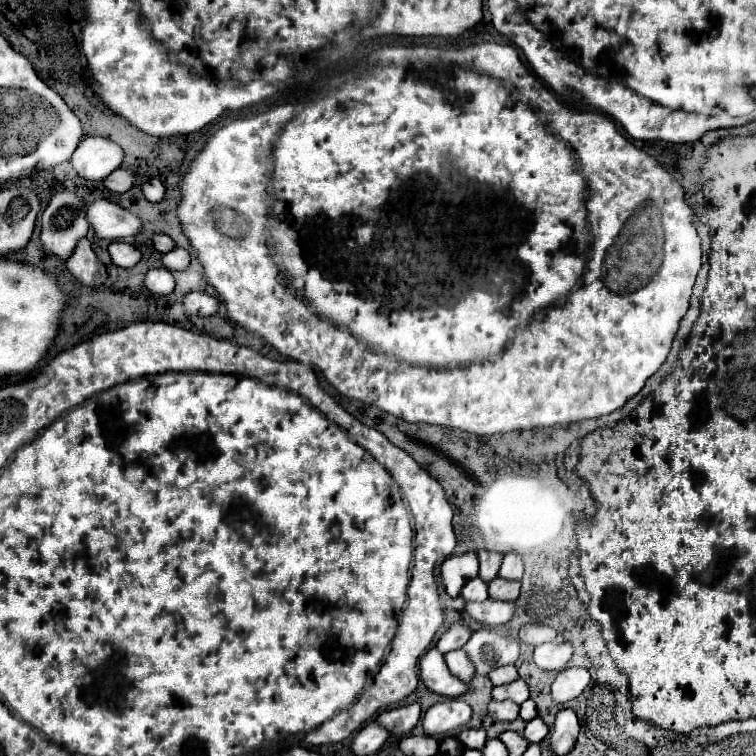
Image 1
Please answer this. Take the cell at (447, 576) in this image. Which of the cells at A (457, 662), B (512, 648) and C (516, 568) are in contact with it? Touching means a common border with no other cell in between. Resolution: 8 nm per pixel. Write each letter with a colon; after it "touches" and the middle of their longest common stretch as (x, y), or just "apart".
A: apart
B: apart
C: apart

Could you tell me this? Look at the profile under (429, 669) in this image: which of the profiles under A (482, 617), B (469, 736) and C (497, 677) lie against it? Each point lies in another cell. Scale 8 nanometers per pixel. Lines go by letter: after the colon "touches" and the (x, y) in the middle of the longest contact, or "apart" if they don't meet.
A: apart
B: apart
C: apart

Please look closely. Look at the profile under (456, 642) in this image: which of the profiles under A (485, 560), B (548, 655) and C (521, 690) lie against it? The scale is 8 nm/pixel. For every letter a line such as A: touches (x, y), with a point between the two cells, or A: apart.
A: apart
B: apart
C: apart

